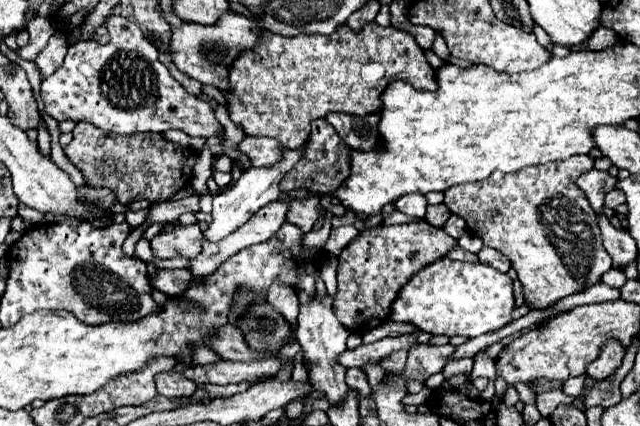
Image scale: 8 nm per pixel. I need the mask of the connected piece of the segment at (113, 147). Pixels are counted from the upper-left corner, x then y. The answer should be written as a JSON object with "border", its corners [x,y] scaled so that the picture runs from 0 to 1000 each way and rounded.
{"border":[[[122,289],[113,308],[116,326],[100,350],[106,373],[128,401],[134,434],[169,439],[178,448],[188,477],[206,472],[263,472],[300,420],[300,397],[309,378],[309,359],[297,345],[259,331],[256,317],[175,317],[144,298],[141,289]]]}

